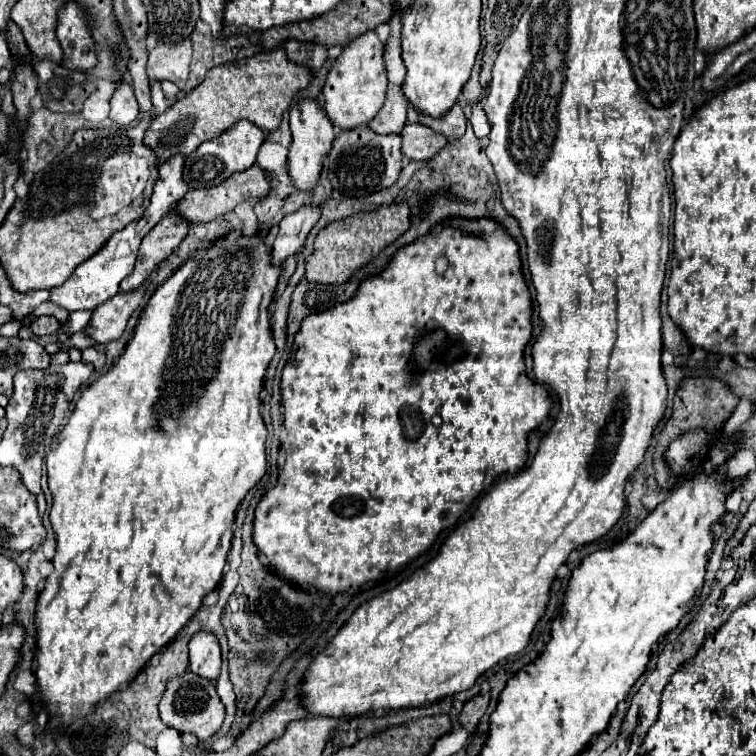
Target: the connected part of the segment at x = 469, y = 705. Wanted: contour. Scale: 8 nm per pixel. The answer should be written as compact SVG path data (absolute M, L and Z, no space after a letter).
M478 693L474 699L466 701L464 703L464 709L462 713L458 715L458 721L462 727L466 727L470 733L476 729L480 717L484 715L486 707L488 707L488 701L490 701L490 693Z

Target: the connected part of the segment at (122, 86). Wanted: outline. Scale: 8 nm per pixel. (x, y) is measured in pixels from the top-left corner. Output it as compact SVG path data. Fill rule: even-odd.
M126 81L118 83L118 87L110 99L110 119L116 123L122 123L122 125L128 125L136 119L138 111L140 109L138 109L132 87Z

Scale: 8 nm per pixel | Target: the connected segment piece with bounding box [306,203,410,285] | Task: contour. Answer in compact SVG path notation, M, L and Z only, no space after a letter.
M392 203L368 213L356 213L342 221L328 223L318 231L314 241L314 253L306 261L306 279L314 283L340 285L346 283L360 267L368 265L382 249L396 241L410 227L410 209L406 203Z

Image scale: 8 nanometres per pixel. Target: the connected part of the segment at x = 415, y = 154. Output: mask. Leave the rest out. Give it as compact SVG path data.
M406 123L400 137L402 155L410 161L428 161L448 143L446 137L434 133L430 127L420 123Z

